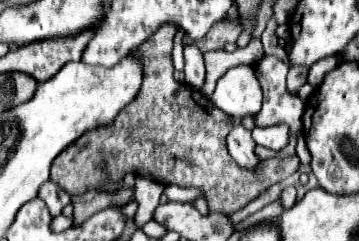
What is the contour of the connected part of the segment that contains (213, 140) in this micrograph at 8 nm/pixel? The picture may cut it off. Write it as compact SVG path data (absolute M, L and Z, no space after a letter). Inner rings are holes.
M166 24L166 30L160 28L154 34L152 44L144 42L138 48L138 52L144 54L144 84L120 118L116 118L112 126L84 134L80 142L68 146L68 150L58 154L52 162L50 178L68 194L82 194L88 188L102 190L106 180L118 182L126 172L134 172L164 186L176 184L200 188L210 210L228 216L300 168L298 156L270 158L260 162L256 170L240 168L234 162L226 150L226 134L232 128L230 116L212 106L202 92L192 90L192 86L186 88L186 84L174 80L172 44L176 32L176 24ZM148 142L152 144L152 150L148 150Z

